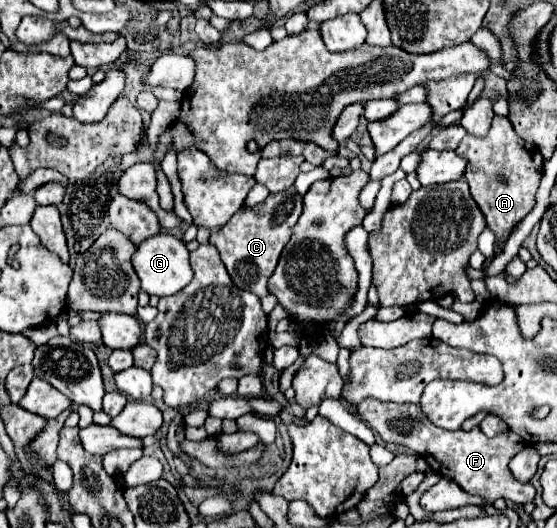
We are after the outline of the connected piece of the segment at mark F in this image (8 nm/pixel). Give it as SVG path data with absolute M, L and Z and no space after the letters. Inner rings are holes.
M365 399L357 405L357 415L371 427L385 443L401 445L409 451L415 451L419 457L423 457L431 471L435 471L441 477L447 477L461 485L471 495L481 495L489 503L503 497L513 503L529 503L535 497L535 487L519 483L511 469L509 461L523 449L523 441L515 435L505 431L499 437L487 437L479 427L471 431L449 431L443 427L437 427L429 421L429 417L421 411L421 405L415 403L383 403L377 399Z

